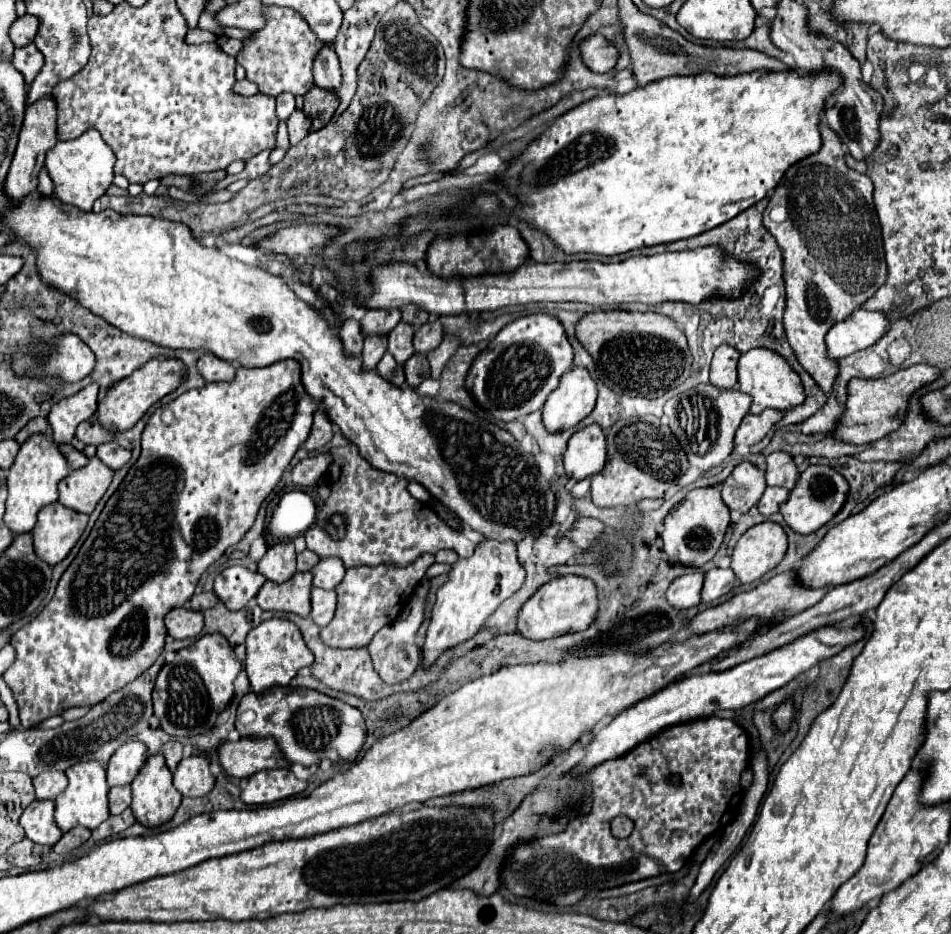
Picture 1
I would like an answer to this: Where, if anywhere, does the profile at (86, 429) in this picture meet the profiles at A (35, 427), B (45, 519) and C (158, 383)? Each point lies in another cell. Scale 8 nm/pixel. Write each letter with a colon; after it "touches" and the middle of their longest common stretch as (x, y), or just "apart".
A: apart
B: apart
C: touches (103, 426)

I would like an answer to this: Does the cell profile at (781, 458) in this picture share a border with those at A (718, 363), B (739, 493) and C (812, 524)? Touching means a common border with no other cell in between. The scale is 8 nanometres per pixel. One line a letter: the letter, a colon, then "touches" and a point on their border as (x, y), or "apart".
A: apart
B: touches (765, 478)
C: touches (795, 482)

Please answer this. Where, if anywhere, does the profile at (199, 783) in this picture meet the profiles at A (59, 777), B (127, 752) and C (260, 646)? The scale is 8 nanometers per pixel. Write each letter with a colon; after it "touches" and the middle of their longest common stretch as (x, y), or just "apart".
A: apart
B: apart
C: apart

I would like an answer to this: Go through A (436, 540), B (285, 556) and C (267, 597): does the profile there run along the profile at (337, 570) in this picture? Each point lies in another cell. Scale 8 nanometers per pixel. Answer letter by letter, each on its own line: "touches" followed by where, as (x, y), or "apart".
A: touches (338, 558)
B: apart
C: touches (312, 579)

